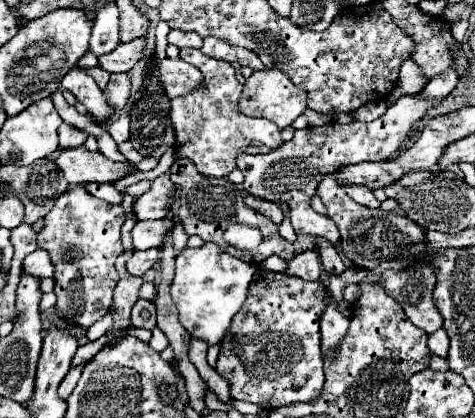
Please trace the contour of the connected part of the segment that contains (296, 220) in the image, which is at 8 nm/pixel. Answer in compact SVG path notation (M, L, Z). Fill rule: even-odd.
M421 95L401 97L377 121L371 123L353 121L347 125L331 123L323 127L307 127L295 131L291 141L285 141L281 147L271 149L265 155L241 153L237 157L237 167L245 175L243 187L251 197L265 199L271 203L285 203L289 207L289 221L297 235L301 233L321 235L335 245L335 241L339 241L339 231L335 229L333 219L315 213L309 205L323 177L345 165L355 165L363 161L387 161L401 147L413 123L419 121L431 107L433 103L425 101Z

